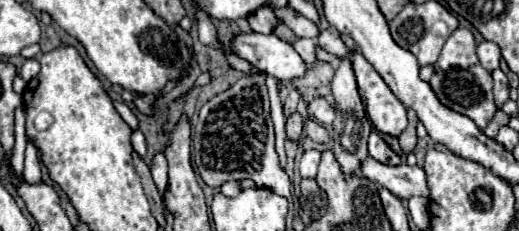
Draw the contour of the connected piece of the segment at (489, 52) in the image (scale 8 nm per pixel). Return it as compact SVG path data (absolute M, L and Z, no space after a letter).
M480 42L478 44L478 58L480 58L480 64L486 68L486 70L496 70L498 68L498 62L500 62L500 48L494 44L494 42Z

